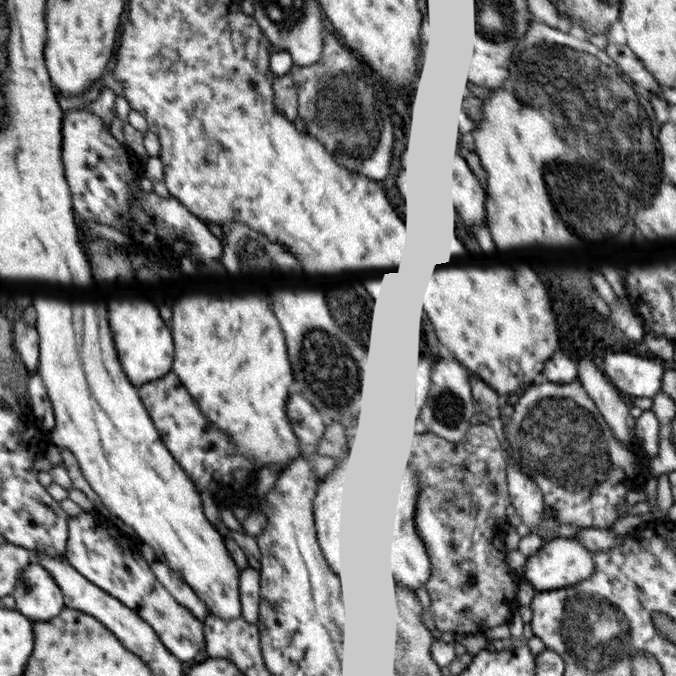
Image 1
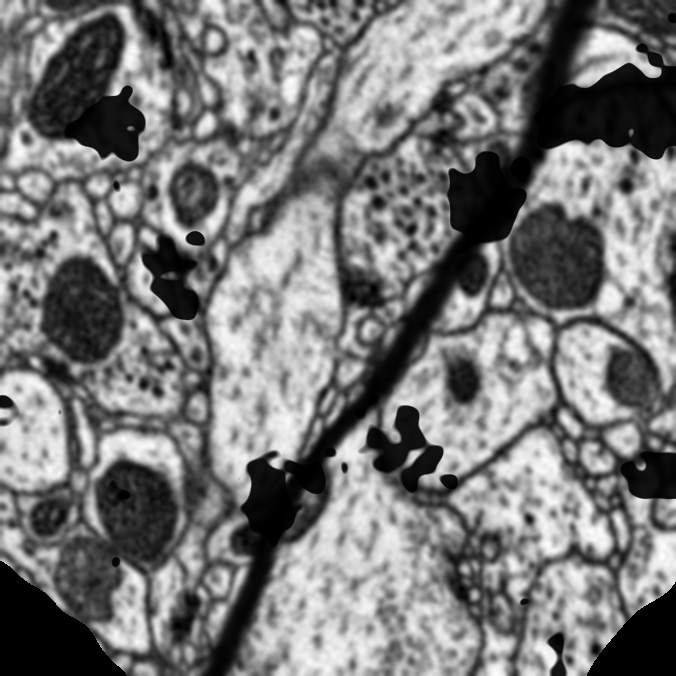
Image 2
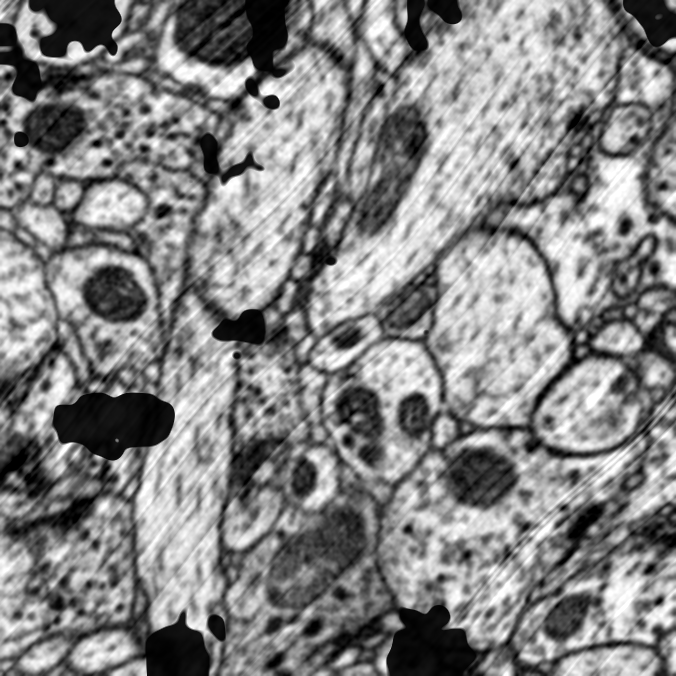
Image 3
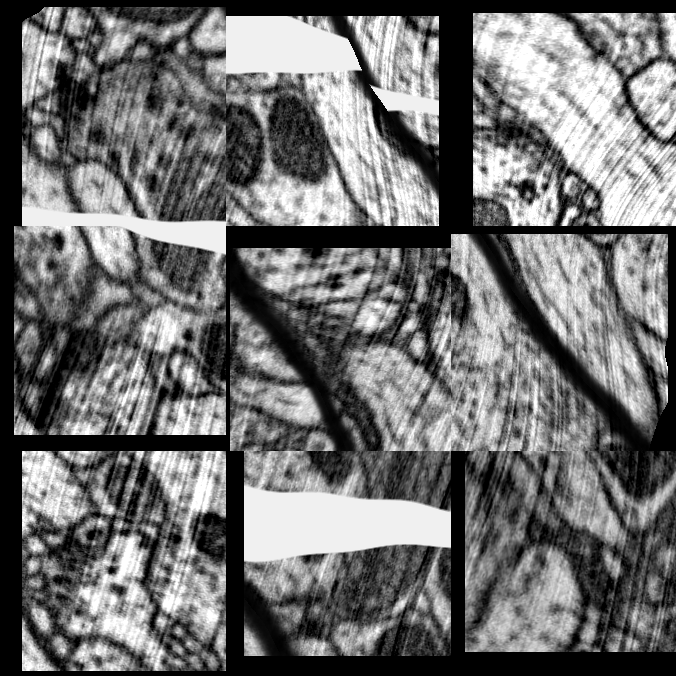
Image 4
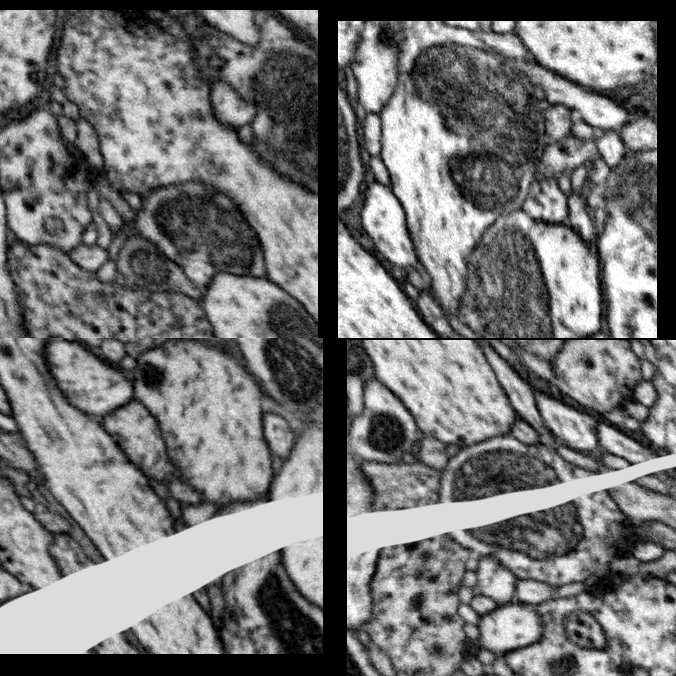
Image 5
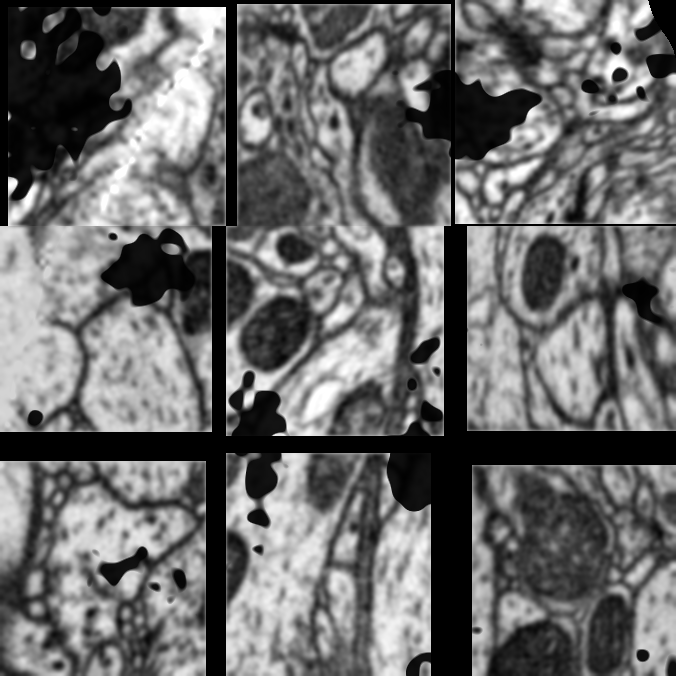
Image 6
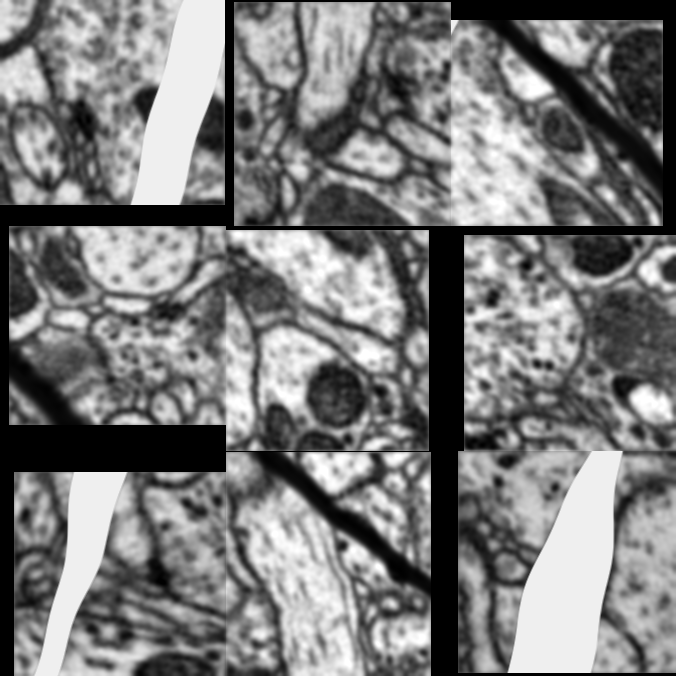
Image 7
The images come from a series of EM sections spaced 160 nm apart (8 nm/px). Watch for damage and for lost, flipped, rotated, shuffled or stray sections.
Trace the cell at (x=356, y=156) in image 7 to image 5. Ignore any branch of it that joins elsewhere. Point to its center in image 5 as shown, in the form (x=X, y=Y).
(x=511, y=626)

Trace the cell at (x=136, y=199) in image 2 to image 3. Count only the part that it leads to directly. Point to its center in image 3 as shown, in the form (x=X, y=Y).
(x=46, y=224)

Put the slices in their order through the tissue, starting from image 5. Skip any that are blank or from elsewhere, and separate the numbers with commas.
5, 1, 4, 6, 7, 3, 2

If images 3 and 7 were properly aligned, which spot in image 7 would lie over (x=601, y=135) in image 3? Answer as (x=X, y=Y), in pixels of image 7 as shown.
(x=60, y=147)

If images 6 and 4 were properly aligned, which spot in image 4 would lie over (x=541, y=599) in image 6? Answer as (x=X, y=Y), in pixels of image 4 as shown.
(x=377, y=599)

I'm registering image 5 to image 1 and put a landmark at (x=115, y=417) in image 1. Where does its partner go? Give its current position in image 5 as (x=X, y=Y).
(x=84, y=442)

